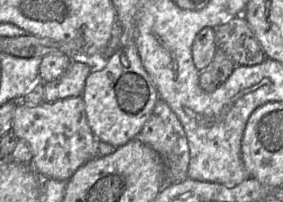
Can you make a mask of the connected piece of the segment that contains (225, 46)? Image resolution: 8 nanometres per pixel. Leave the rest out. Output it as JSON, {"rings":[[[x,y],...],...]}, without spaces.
{"rings":[[[236,16],[215,28],[216,48],[229,56],[236,66],[254,66],[266,55],[243,16]]]}

